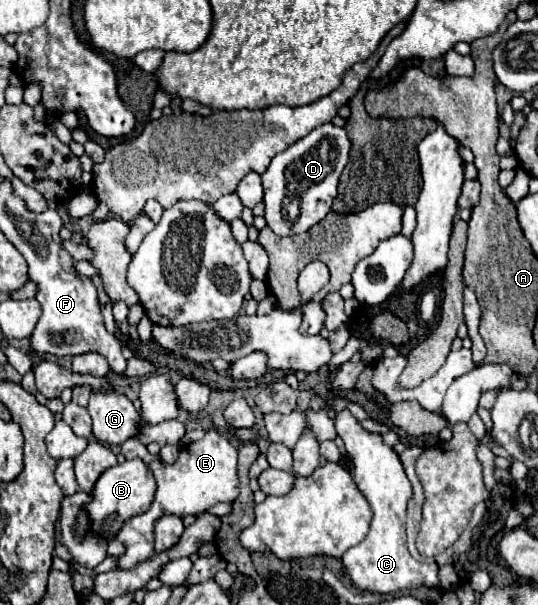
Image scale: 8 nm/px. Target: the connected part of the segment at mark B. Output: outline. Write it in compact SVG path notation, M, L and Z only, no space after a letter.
M128 459L122 465L114 465L108 471L104 471L92 491L92 501L84 505L84 509L90 515L92 531L102 533L108 539L114 539L114 535L120 531L126 519L148 511L148 505L152 505L152 497L156 493L156 481L152 477L152 471L142 459Z

